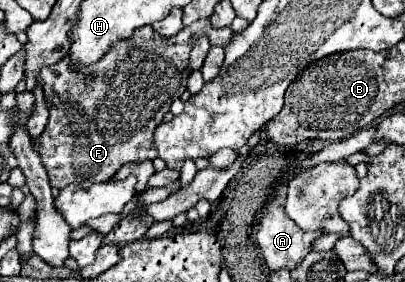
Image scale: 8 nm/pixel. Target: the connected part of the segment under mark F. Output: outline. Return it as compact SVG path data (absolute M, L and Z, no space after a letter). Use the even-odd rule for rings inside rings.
M200 19L166 39L146 25L138 27L130 39L116 43L102 61L88 69L68 69L70 63L66 57L52 67L42 67L38 83L44 87L46 101L52 99L52 93L58 93L61 98L61 103L50 109L42 135L32 139L48 171L50 187L90 187L112 179L126 163L140 163L158 155L152 147L152 133L162 123L164 113L170 111L172 101L186 89L190 75L188 53L198 35L212 37L211 45L221 46L230 43L234 31L232 27L214 29L209 19ZM90 77L94 77L92 83Z

